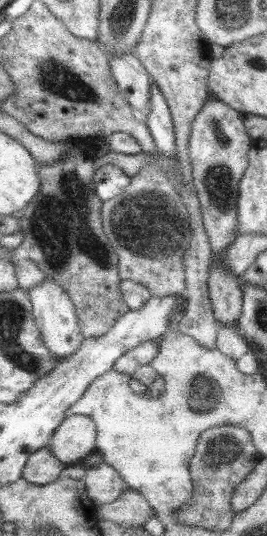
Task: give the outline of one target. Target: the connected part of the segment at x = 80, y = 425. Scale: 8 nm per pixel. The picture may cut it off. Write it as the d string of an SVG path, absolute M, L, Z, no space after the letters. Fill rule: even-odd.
M70 414L54 429L47 447L61 463L73 465L95 452L96 437L96 425L90 417Z

